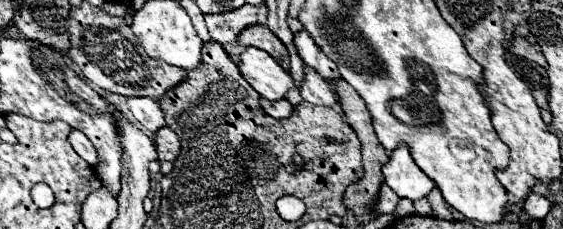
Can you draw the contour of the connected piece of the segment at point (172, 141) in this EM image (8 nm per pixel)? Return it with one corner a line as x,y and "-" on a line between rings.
162,127
156,137
156,147
158,147
158,159
160,161
176,161
180,153
180,139
170,127

